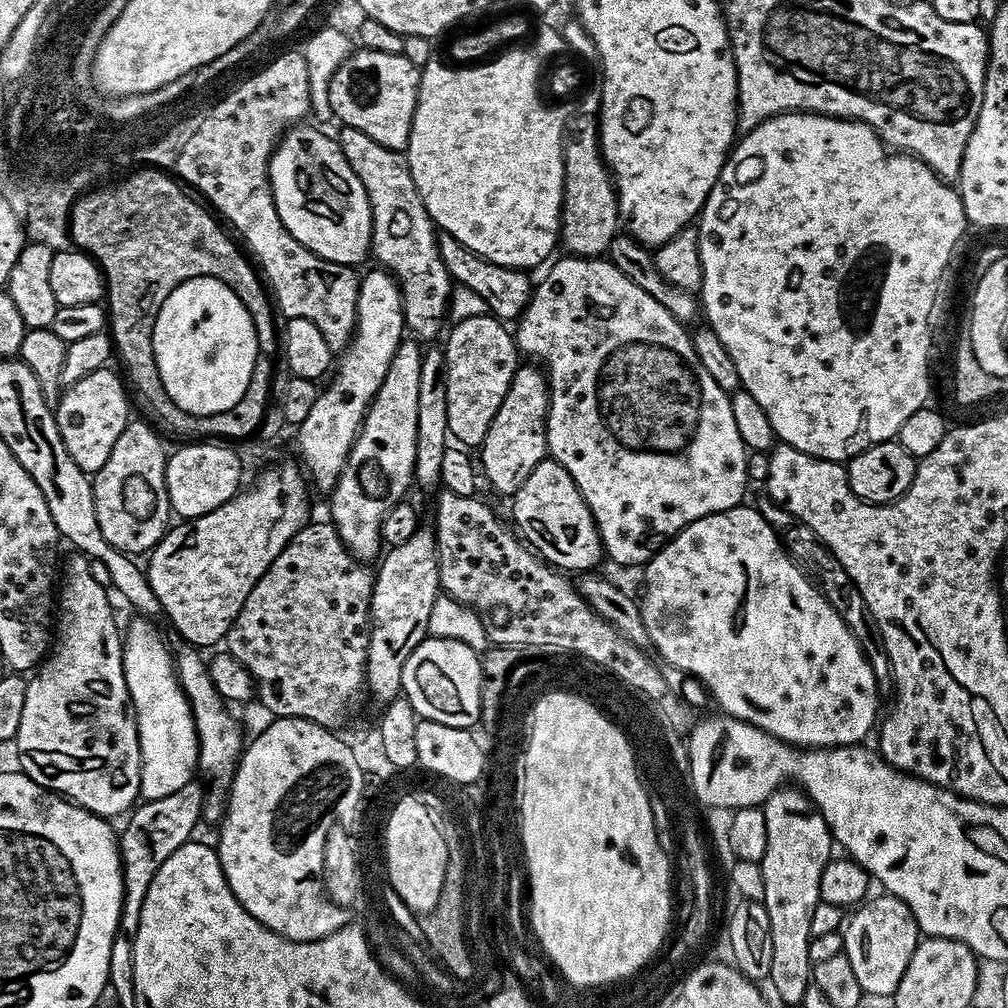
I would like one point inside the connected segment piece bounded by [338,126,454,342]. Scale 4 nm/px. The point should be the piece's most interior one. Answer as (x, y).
(404, 240)

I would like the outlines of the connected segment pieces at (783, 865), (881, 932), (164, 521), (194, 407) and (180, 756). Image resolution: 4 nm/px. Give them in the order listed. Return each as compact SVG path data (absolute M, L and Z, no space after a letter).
M784 786L777 788L774 795L768 797L762 805L766 818L766 854L759 865L762 878L766 882L766 894L762 903L770 918L770 946L774 953L774 958L770 958L770 985L772 984L777 998L782 1003L800 1006L803 1005L804 995L812 978L813 962L808 957L808 941L812 939L810 918L814 918L814 906L822 902L820 878L822 870L833 855L834 841L828 824L822 814L813 808L812 801L799 791L787 792L786 789Z
M879 895L865 899L847 917L842 928L844 953L846 958L850 958L850 967L853 968L858 986L862 986L864 993L869 997L892 998L895 997L898 982L902 982L902 974L906 974L906 966L922 939L922 933L916 927L916 920L906 902L896 896Z
M133 419L122 430L122 434L118 434L118 442L114 442L114 450L110 450L106 466L95 472L92 480L98 526L102 526L102 534L110 546L129 554L151 553L170 527L165 441L151 423L140 420Z
M190 278L178 285L166 302L162 302L162 310L158 310L158 318L154 322L154 358L158 362L162 386L179 408L195 416L230 410L242 394L246 394L246 386L250 386L250 378L254 374L258 355L256 324L236 292L239 291L233 285L223 284L218 278Z
M136 618L122 636L124 677L131 711L136 717L140 739L140 783L144 800L166 798L194 778L199 754L199 738L193 724L192 708L176 680L174 656L164 645L160 632L148 618Z

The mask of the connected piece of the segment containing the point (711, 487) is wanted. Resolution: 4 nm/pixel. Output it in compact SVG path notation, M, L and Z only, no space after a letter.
M571 254L563 257L565 260L560 260L544 277L533 287L531 300L521 313L518 323L514 328L514 339L516 341L517 349L521 353L524 352L525 357L535 358L537 361L545 360L548 363L546 367L546 375L548 377L548 450L551 459L560 463L564 469L570 474L570 478L574 478L574 482L578 486L578 490L582 494L582 498L586 502L586 506L590 506L592 517L596 523L596 529L600 531L600 543L602 545L602 552L605 557L608 556L616 564L640 564L639 566L647 565L648 561L652 559L654 553L665 542L677 536L686 526L690 526L690 522L698 522L698 518L706 518L710 514L718 514L722 510L730 510L737 507L741 503L740 500L744 496L744 487L749 487L750 481L747 474L747 460L749 449L744 447L742 442L742 434L738 434L738 426L734 422L734 410L730 410L730 396L729 393L722 390L722 386L718 386L718 382L714 382L714 378L710 378L710 370L706 370L706 366L702 366L702 362L698 358L698 354L692 345L692 337L689 329L681 321L674 318L674 314L670 314L670 310L666 310L666 306L662 306L662 302L655 300L650 294L646 294L646 290L642 290L642 286L638 286L626 274L622 274L622 270L618 270L618 266L612 263L608 258L597 258L595 256L574 256Z

